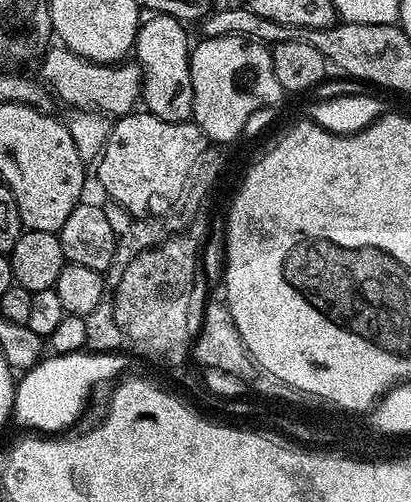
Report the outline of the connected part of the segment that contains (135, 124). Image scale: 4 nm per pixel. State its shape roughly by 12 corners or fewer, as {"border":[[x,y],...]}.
{"border":[[133,110],[95,165],[132,217],[176,207],[209,144],[195,122]]}

